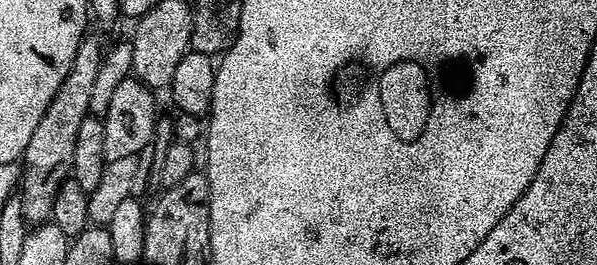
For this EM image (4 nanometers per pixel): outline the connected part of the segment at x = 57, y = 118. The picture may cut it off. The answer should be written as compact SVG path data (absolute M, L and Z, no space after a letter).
M84 35L77 46L77 54L73 54L73 66L69 66L65 82L61 82L57 94L53 94L53 102L49 102L45 114L41 114L41 122L37 122L37 130L33 130L33 138L29 138L29 146L21 157L21 191L18 198L23 217L31 226L51 220L53 198L57 198L57 190L61 190L71 176L77 134L81 130L81 122L85 122L90 113L89 98L92 97L92 87L105 53L104 45L99 45L98 38L91 35Z

